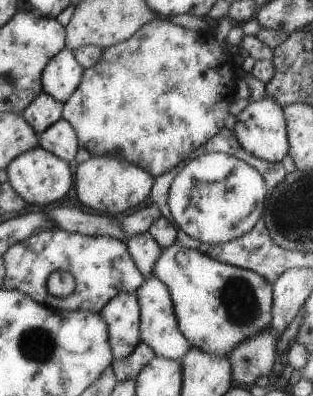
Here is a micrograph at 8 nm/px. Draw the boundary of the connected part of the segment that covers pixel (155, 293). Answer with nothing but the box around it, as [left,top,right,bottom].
[135,276,191,361]

